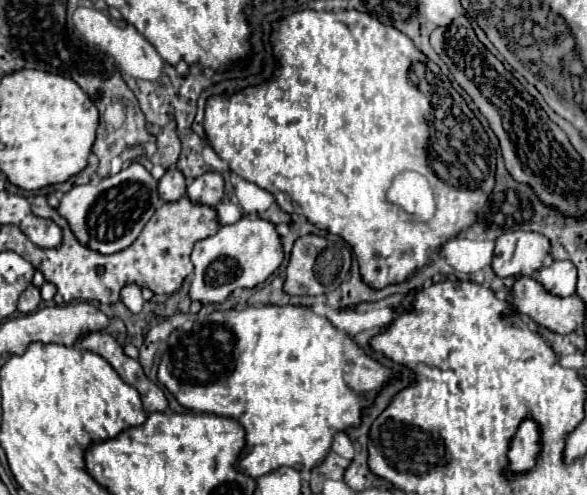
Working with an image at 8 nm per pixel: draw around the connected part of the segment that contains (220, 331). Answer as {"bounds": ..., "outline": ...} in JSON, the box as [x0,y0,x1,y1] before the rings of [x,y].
{"bounds":[158,305,392,479],"outline":[[[258,305],[258,307],[246,307],[246,309],[228,309],[228,311],[214,311],[206,315],[204,319],[196,319],[194,327],[190,331],[176,331],[176,341],[168,347],[168,351],[162,355],[160,365],[158,365],[158,381],[166,385],[166,389],[176,397],[176,401],[192,409],[196,413],[212,413],[220,417],[230,417],[236,419],[244,431],[246,431],[246,445],[244,451],[238,457],[238,467],[252,479],[266,475],[278,467],[292,467],[298,471],[310,471],[314,469],[330,451],[332,445],[332,435],[336,431],[344,431],[348,427],[356,427],[360,423],[360,407],[368,405],[372,397],[378,393],[378,389],[392,377],[392,371],[382,367],[378,361],[370,359],[348,335],[342,331],[336,331],[332,323],[328,323],[326,317],[320,317],[312,313],[306,307],[296,307],[296,305]]]}

